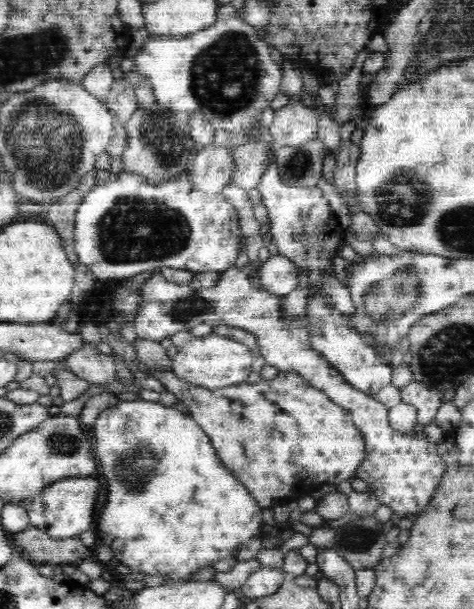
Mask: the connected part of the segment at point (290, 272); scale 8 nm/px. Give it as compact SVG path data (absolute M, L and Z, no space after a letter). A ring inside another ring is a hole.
M282 255L270 257L259 272L262 289L268 294L286 296L298 287L298 269L290 260Z

